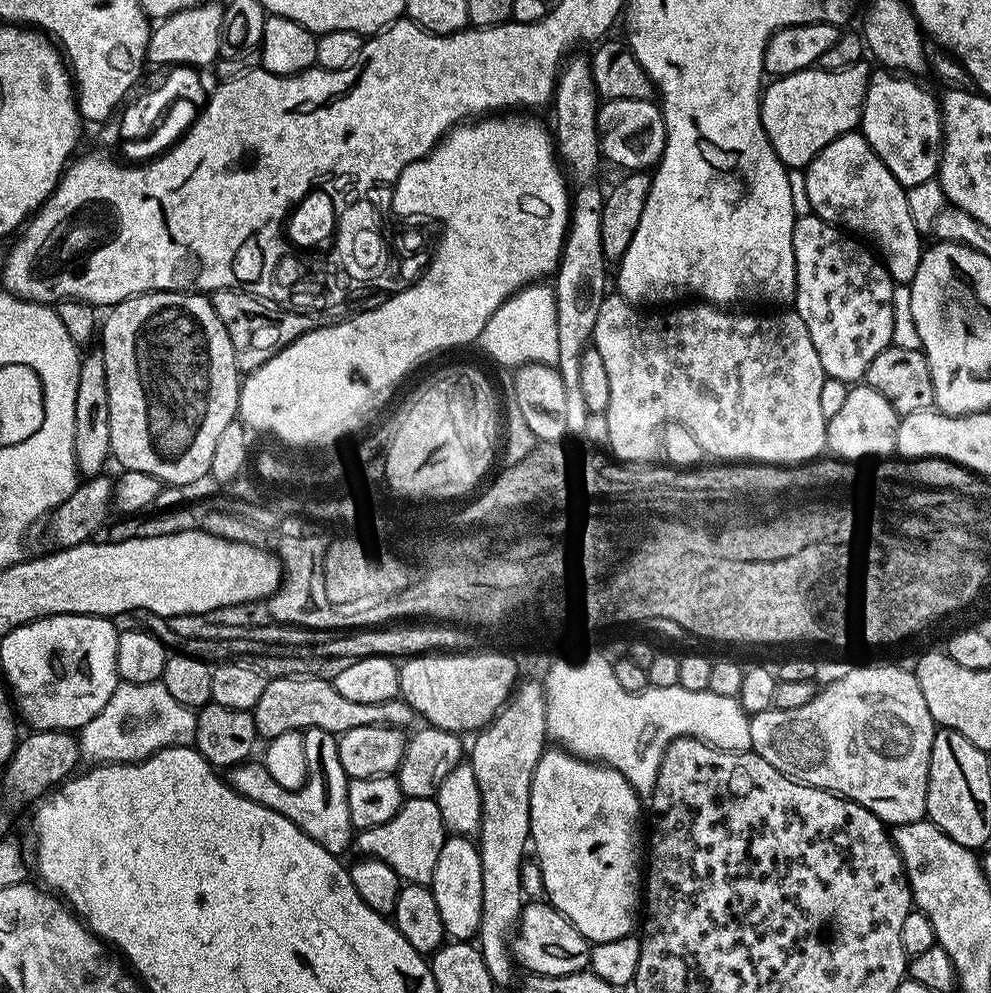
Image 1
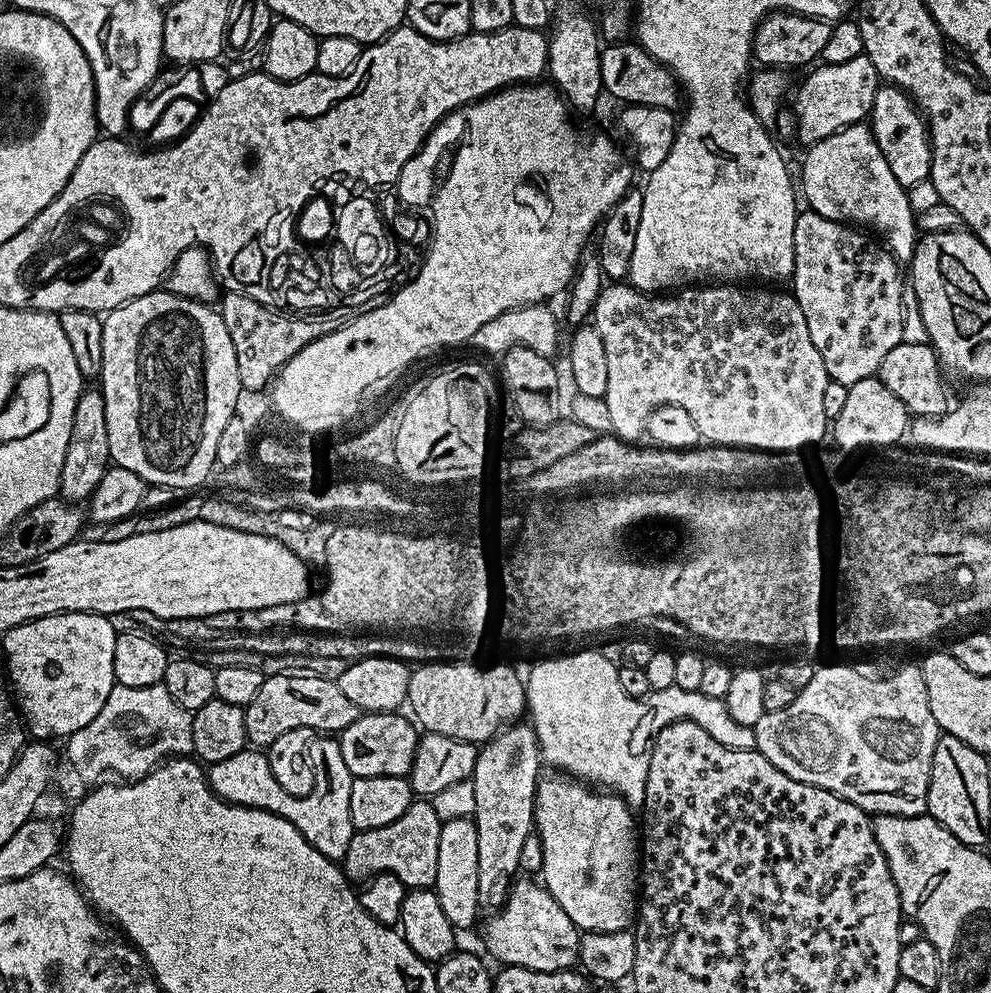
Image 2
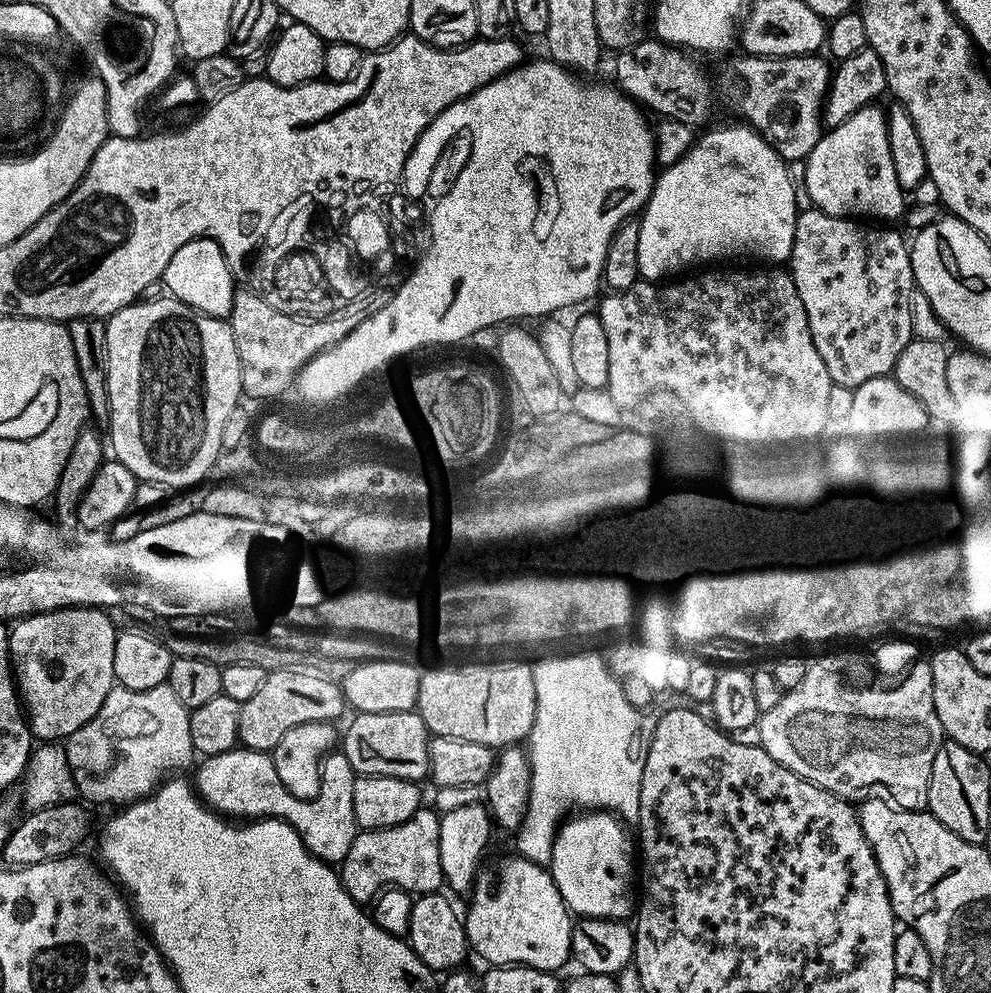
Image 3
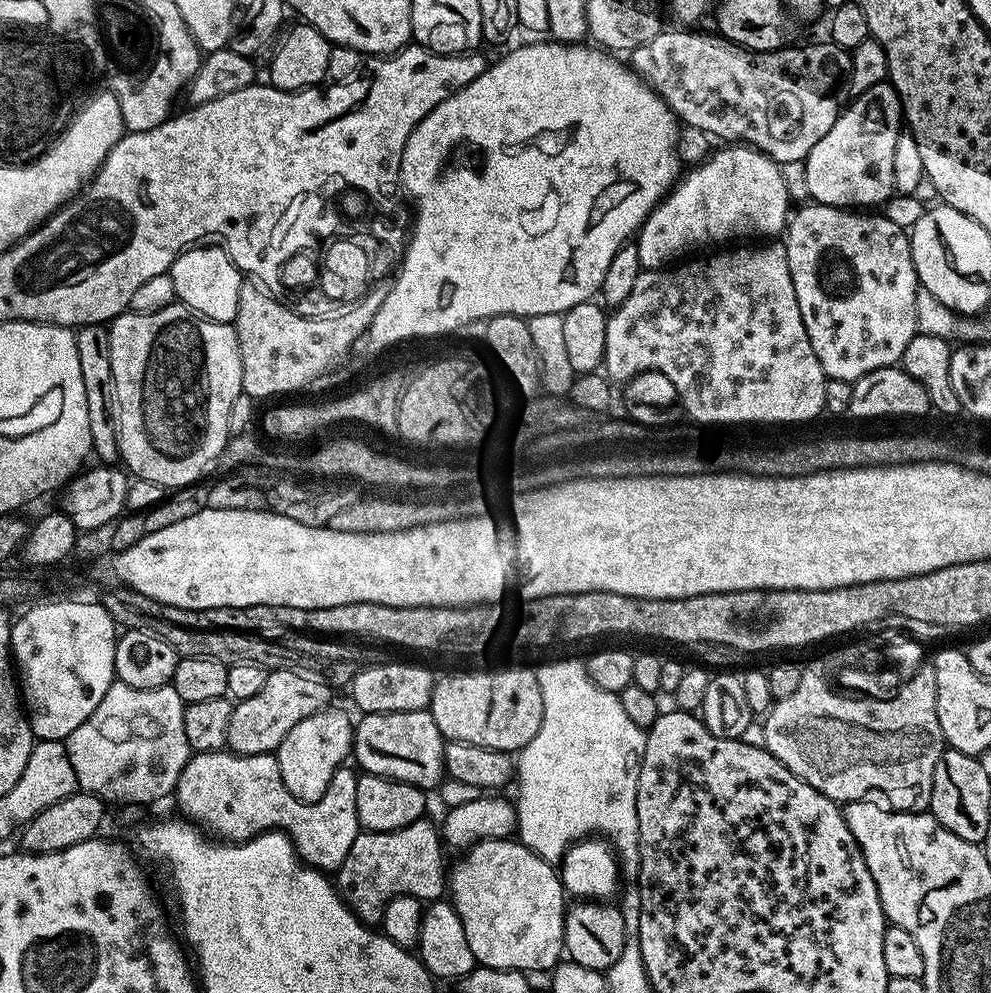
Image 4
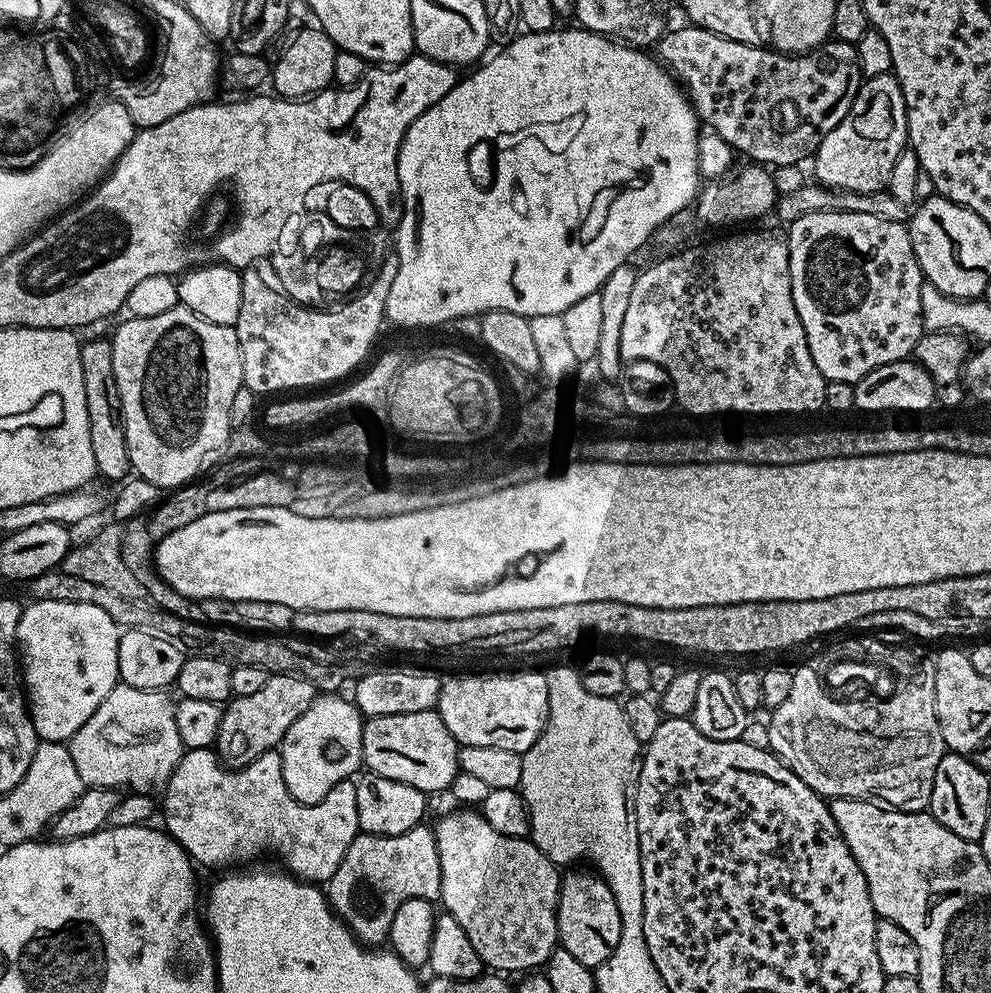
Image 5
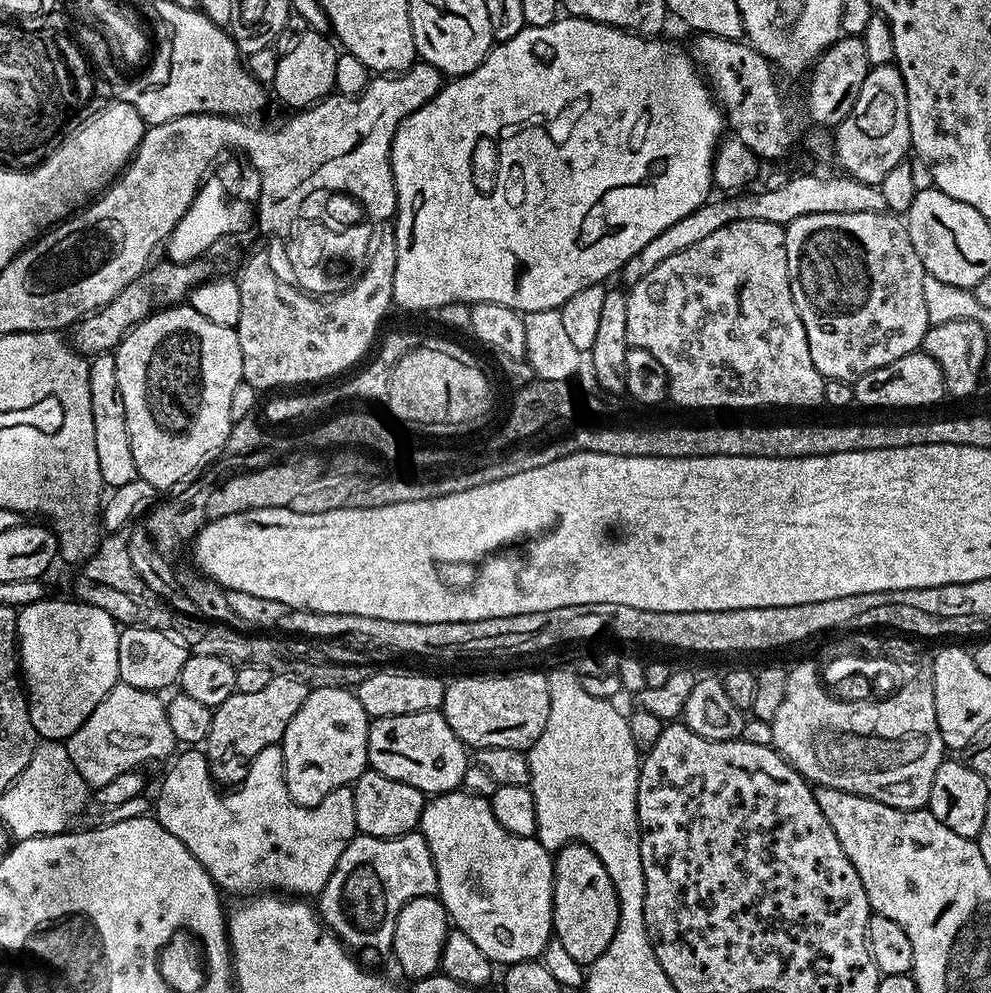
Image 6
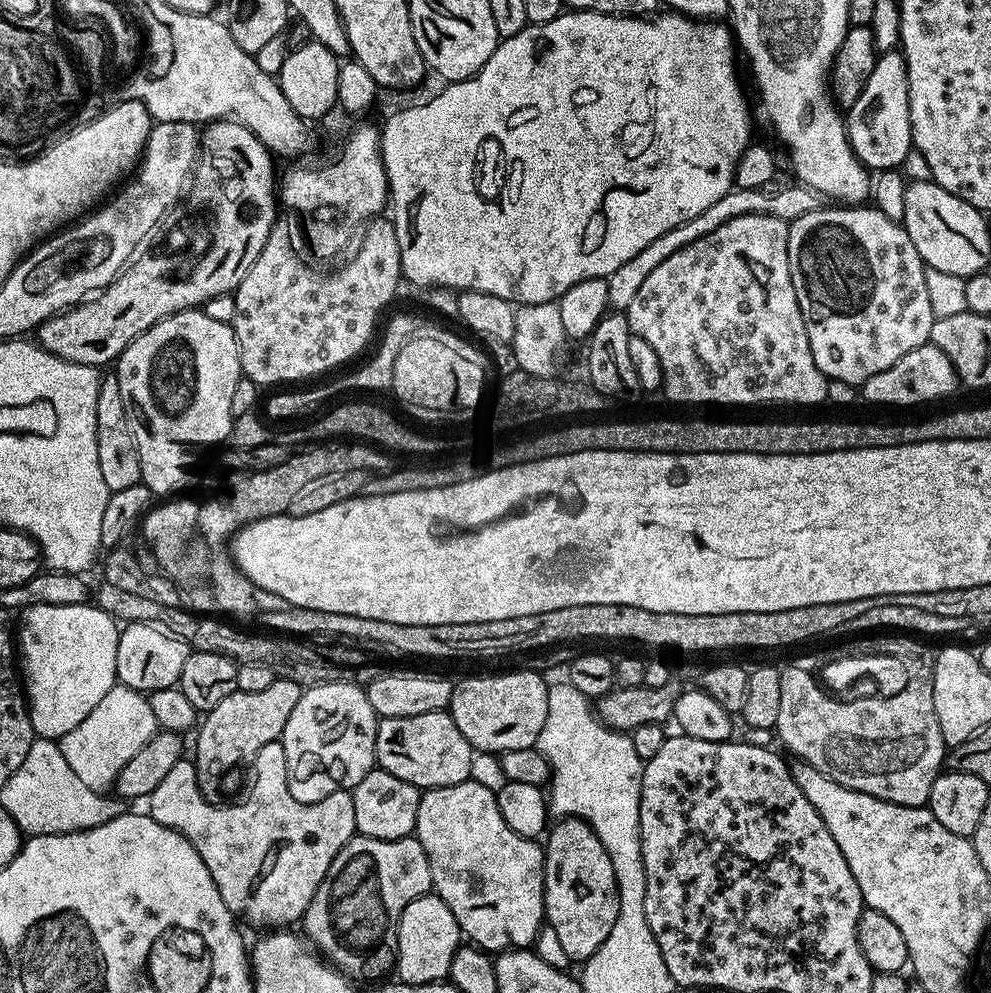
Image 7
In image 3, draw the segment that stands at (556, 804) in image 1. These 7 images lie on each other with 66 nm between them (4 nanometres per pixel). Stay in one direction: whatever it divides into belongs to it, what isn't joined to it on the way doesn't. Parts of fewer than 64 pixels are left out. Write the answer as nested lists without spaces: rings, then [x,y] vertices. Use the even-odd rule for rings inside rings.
[[[597,810],[573,815],[560,825],[553,842],[550,871],[558,886],[558,894],[562,894],[564,905],[577,917],[624,922],[633,915],[634,840],[628,837],[623,826],[611,811]]]

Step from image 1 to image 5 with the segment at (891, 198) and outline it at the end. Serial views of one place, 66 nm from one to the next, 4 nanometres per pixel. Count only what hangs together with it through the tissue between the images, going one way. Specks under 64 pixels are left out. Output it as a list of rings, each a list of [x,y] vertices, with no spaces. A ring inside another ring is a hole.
[[[892,72],[869,76],[860,85],[850,114],[816,147],[815,179],[825,188],[842,192],[883,192],[890,182],[894,162],[898,162],[907,144],[908,111],[900,83]]]

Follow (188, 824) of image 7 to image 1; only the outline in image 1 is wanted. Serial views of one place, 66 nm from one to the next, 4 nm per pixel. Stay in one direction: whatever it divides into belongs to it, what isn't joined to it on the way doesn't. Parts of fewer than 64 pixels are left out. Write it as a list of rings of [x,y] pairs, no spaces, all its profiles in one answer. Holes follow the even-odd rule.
[[[310,728],[303,733],[303,737],[306,746],[306,762],[308,763],[308,781],[297,792],[278,786],[278,782],[274,782],[274,778],[270,778],[270,774],[260,762],[256,762],[256,764],[245,762],[236,765],[235,768],[231,769],[230,783],[235,792],[240,792],[246,798],[290,818],[290,822],[294,822],[294,826],[298,826],[314,842],[318,842],[318,846],[322,846],[330,853],[341,854],[340,852],[346,851],[347,848],[351,849],[354,844],[354,829],[350,822],[350,806],[346,806],[346,790],[350,777],[342,770],[342,762],[338,758],[338,746],[336,745],[337,737],[333,733]]]

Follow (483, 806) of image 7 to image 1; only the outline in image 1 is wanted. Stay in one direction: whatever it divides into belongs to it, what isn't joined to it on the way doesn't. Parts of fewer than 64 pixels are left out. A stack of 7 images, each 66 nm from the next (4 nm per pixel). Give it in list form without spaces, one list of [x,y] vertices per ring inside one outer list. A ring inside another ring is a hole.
[[[540,902],[525,903],[520,912],[518,934],[510,941],[515,963],[537,976],[565,976],[585,971],[592,959],[590,941],[578,934],[574,925],[557,908],[547,902],[536,903]]]

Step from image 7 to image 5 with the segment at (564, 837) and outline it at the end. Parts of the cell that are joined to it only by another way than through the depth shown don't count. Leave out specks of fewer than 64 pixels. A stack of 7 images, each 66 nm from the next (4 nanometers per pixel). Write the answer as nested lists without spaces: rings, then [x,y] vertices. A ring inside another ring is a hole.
[[[595,871],[563,873],[560,882],[560,901],[556,907],[556,935],[559,947],[570,950],[582,966],[595,969],[610,954],[614,954],[614,946],[618,946],[618,938],[622,938],[622,917],[618,915],[618,902],[614,902],[614,894],[610,894],[610,886],[606,886],[603,876]]]

